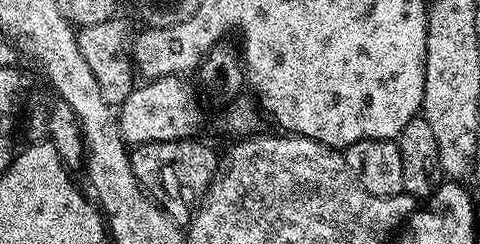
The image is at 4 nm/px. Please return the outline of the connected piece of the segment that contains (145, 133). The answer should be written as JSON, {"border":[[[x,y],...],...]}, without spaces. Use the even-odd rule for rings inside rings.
{"border":[[[180,75],[163,76],[150,79],[142,83],[143,86],[134,87],[133,93],[119,105],[119,123],[121,125],[121,138],[126,144],[136,146],[147,142],[171,142],[172,140],[188,140],[198,135],[197,127],[201,124],[201,108],[197,105],[197,96],[188,84],[188,79]]]}

